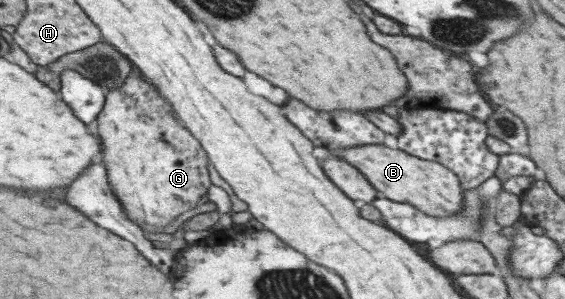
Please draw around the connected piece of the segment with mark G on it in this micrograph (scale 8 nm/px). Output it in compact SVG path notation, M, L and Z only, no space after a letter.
M132 72L121 85L120 88L114 88L109 90L107 99L103 108L103 111L99 114L98 121L98 133L102 142L103 161L105 161L104 167L108 169L108 177L115 195L119 198L119 201L123 204L124 212L128 215L129 219L132 219L137 225L140 225L142 229L152 238L161 237L161 231L171 225L179 215L195 209L199 204L199 197L203 197L209 187L211 187L211 179L209 179L209 163L210 157L202 146L202 143L189 131L189 128L175 117L173 114L173 104L165 98L162 93L153 86L147 79L142 77L138 72Z

